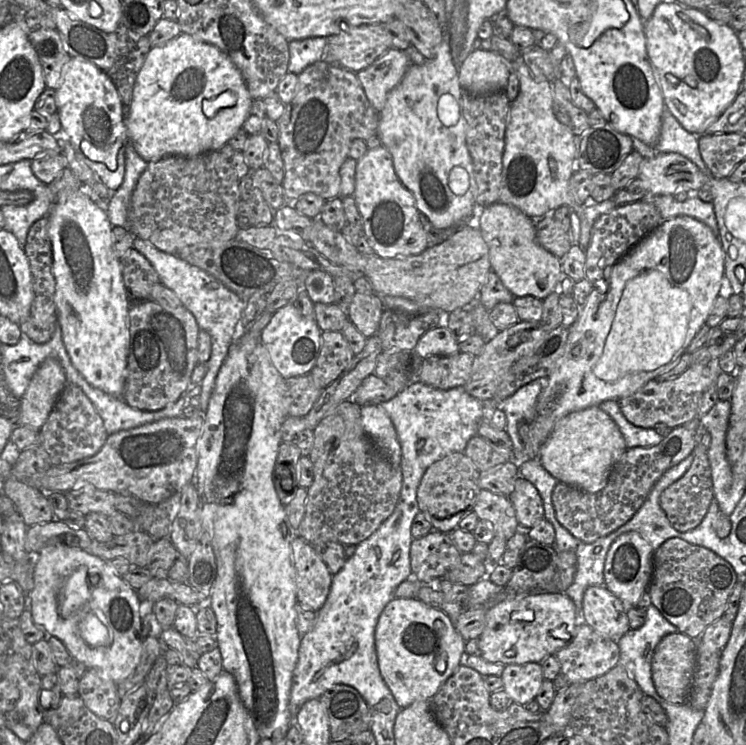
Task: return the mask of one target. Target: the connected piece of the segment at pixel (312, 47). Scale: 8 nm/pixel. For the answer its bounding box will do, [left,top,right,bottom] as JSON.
[288,37,326,75]

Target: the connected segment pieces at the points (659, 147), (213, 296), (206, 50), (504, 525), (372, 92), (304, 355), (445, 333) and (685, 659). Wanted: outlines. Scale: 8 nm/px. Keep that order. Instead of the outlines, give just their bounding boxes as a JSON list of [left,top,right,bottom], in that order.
[[632,104,711,175],[133,237,246,419],[127,33,253,162],[473,489,529,539],[357,48,411,113],[261,304,321,379],[414,327,460,359],[652,632,697,704]]

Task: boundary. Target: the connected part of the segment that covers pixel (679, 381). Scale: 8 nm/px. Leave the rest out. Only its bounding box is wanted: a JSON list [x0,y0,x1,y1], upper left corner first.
[618,360,722,429]

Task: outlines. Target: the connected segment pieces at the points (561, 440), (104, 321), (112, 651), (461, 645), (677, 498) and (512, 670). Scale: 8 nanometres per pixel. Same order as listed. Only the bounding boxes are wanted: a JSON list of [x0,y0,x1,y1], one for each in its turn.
[[538,406,627,493],[47,186,131,398],[31,543,142,684],[375,598,466,709],[659,444,714,532],[501,662,544,705]]

